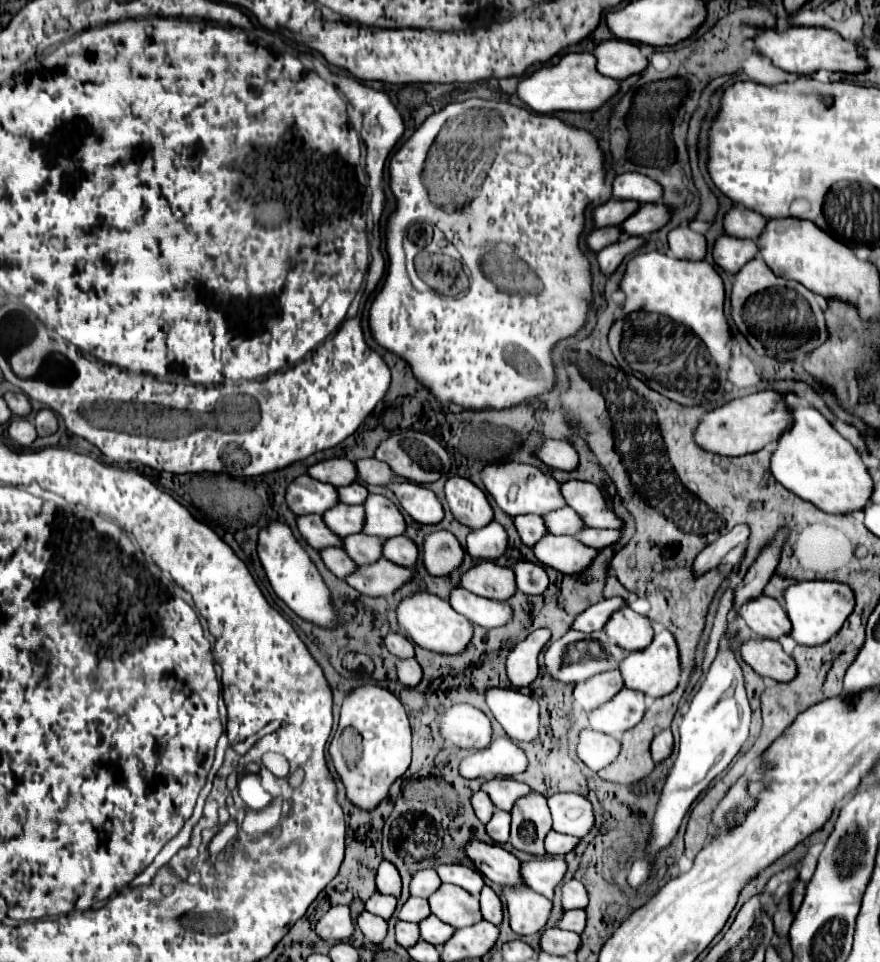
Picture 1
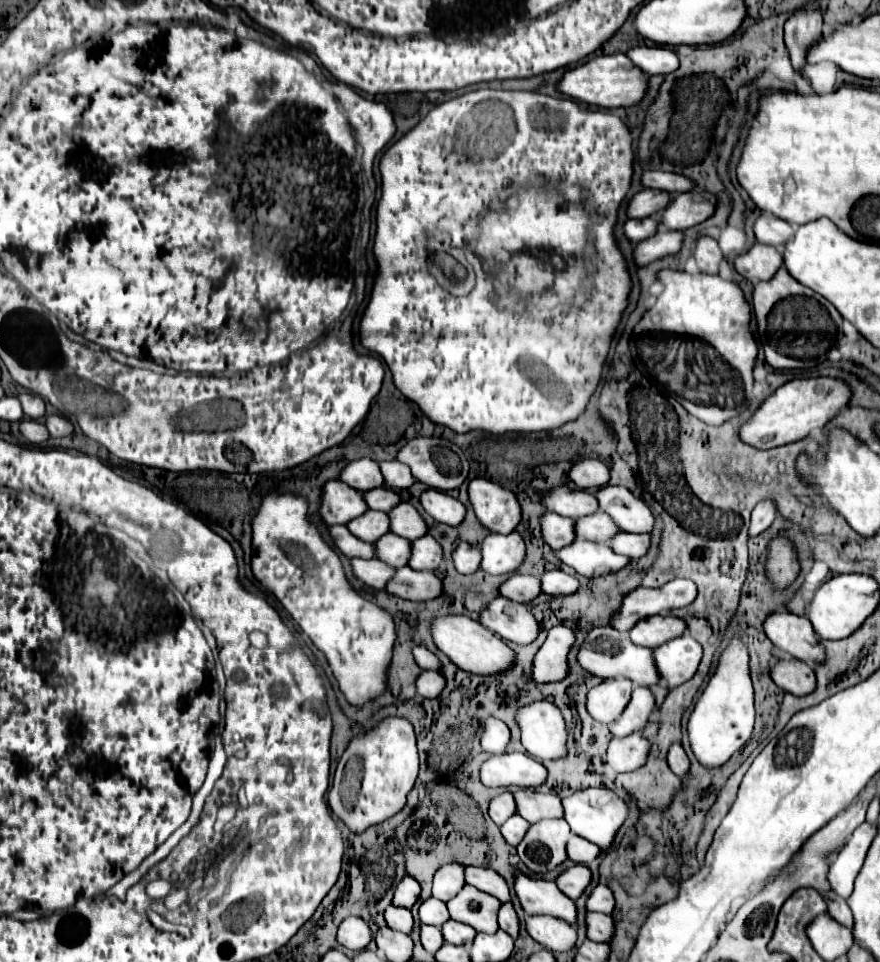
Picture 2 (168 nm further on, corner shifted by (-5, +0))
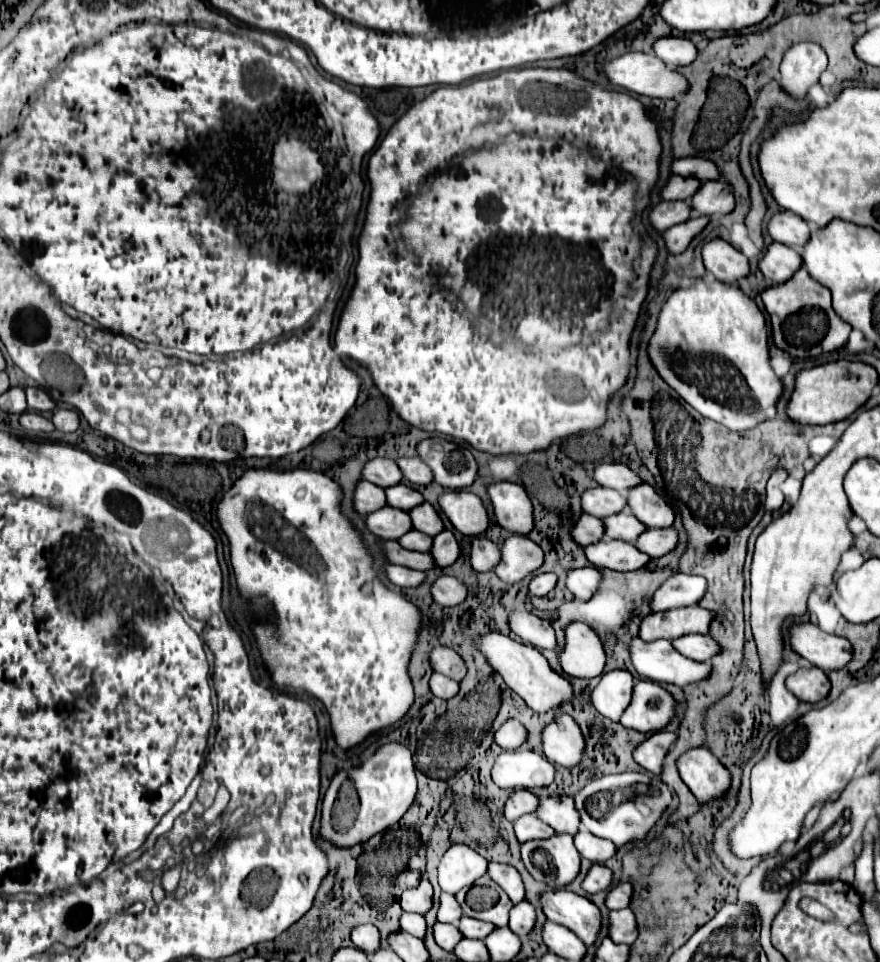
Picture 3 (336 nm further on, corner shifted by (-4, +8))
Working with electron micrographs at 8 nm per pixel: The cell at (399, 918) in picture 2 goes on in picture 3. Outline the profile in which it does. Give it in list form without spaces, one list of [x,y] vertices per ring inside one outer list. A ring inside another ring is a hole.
[[[402,913],[402,917],[400,917],[400,929],[408,931],[410,935],[418,935],[420,939],[424,939],[426,921],[418,913]]]

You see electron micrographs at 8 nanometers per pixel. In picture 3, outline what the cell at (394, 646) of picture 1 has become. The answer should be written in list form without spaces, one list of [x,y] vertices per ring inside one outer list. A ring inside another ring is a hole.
[[[436,645],[430,651],[430,665],[432,665],[434,671],[440,671],[454,681],[460,681],[466,673],[462,657],[456,651],[452,651],[448,647],[442,647],[442,645]]]

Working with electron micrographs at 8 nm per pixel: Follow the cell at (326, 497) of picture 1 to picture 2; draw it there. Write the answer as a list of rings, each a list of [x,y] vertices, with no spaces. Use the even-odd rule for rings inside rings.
[[[341,481],[325,483],[321,517],[327,525],[347,525],[355,517],[361,517],[365,511],[369,511],[369,507],[361,491],[355,491]]]

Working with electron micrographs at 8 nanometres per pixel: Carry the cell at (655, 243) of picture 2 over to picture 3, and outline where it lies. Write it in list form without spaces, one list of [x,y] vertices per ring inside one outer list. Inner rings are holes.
[[[696,215],[680,225],[674,225],[670,227],[668,231],[662,233],[662,239],[666,243],[666,249],[670,253],[684,253],[686,247],[690,245],[690,241],[694,239],[694,235],[698,235],[708,223],[708,217],[702,217],[702,215]]]

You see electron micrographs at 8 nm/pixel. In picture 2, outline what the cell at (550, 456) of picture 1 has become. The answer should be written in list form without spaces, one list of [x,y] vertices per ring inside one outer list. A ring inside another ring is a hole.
[[[581,459],[573,463],[569,477],[579,489],[601,489],[609,483],[609,467],[597,459]]]

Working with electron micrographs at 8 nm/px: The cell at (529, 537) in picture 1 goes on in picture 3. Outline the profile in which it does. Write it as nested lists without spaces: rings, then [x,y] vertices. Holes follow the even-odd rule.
[[[580,513],[572,525],[572,539],[578,543],[578,545],[588,545],[588,543],[594,543],[596,539],[602,539],[604,537],[604,531],[602,531],[602,521],[594,515],[588,515],[588,513]]]

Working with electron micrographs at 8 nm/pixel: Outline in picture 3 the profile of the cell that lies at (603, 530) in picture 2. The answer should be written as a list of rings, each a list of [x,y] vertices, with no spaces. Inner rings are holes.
[[[618,511],[614,515],[604,517],[604,537],[608,539],[622,539],[622,541],[634,541],[640,531],[646,531],[642,523],[636,521],[634,515],[628,511]]]

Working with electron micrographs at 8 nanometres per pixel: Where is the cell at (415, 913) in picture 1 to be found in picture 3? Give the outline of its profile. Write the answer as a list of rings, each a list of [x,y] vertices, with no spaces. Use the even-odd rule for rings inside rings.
[[[440,893],[440,907],[438,907],[438,913],[436,913],[436,919],[442,921],[442,923],[452,923],[456,925],[462,917],[462,911],[460,911],[460,905],[456,903],[454,895],[450,893]]]

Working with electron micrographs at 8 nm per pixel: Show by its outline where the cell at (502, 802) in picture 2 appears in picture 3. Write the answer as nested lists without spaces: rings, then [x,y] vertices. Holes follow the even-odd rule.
[[[516,789],[510,793],[510,797],[504,803],[504,817],[508,821],[516,821],[520,815],[534,813],[538,803],[538,797],[530,793],[528,789]]]

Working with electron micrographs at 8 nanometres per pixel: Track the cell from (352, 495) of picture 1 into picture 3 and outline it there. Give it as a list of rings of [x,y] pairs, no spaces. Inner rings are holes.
[[[402,483],[384,489],[384,493],[386,493],[386,503],[388,503],[390,507],[404,509],[404,511],[410,511],[416,503],[422,503],[422,501],[424,501],[422,495],[420,495],[416,489],[406,487],[406,485],[402,485]]]

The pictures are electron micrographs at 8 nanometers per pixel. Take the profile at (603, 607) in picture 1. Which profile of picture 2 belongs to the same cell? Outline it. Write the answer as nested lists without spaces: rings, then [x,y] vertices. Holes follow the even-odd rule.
[[[673,579],[663,587],[639,587],[631,591],[621,605],[621,611],[611,619],[611,627],[617,631],[631,631],[631,627],[659,613],[669,613],[671,609],[687,607],[697,597],[697,585],[689,579]]]

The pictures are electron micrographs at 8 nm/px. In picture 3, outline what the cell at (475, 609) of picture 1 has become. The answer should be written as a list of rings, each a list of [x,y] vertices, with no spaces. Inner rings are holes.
[[[514,609],[506,621],[508,621],[510,631],[516,633],[524,643],[530,643],[538,649],[554,649],[556,647],[556,637],[554,637],[552,625],[548,621],[536,617],[534,613]]]

